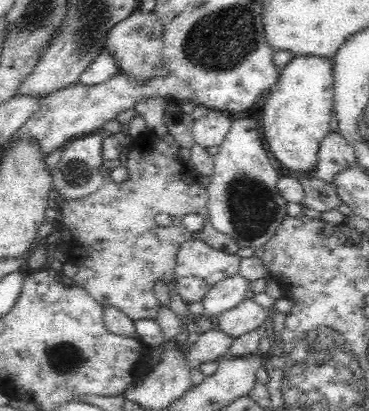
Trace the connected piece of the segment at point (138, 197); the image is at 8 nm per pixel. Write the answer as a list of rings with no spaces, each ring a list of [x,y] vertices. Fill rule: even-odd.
[[[170,135],[161,141],[152,138],[152,141],[136,142],[132,144],[127,157],[118,163],[127,171],[126,181],[116,183],[112,180],[110,172],[114,164],[105,161],[101,167],[103,184],[97,192],[82,200],[59,201],[56,206],[59,218],[74,236],[72,242],[76,242],[75,245],[69,243],[69,252],[66,254],[67,262],[78,267],[78,272],[73,276],[75,284],[81,286],[96,302],[104,307],[117,308],[134,321],[142,318],[154,319],[156,316],[156,310],[161,304],[152,290],[154,280],[162,280],[167,285],[171,280],[175,280],[175,266],[178,264],[176,254],[183,243],[198,236],[216,250],[237,254],[242,248],[230,235],[218,232],[210,222],[207,190],[202,189],[198,178],[191,174],[191,168],[179,155],[179,148],[179,143]],[[164,212],[172,216],[174,223],[169,227],[160,227],[156,223],[156,216]],[[192,212],[205,218],[205,229],[198,234],[189,232],[181,223],[182,217]]]

